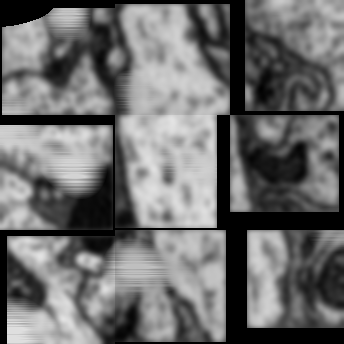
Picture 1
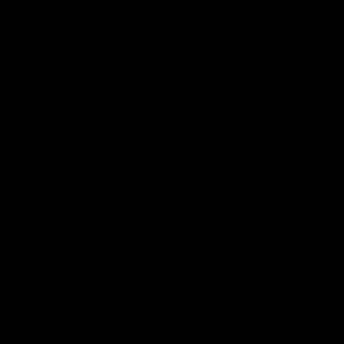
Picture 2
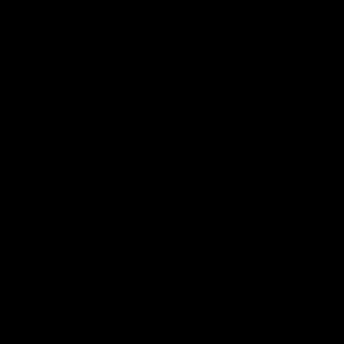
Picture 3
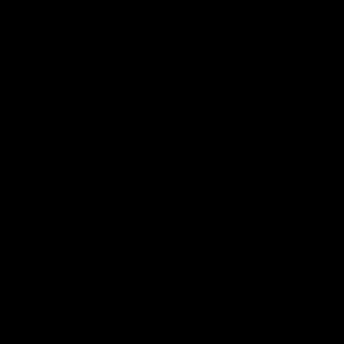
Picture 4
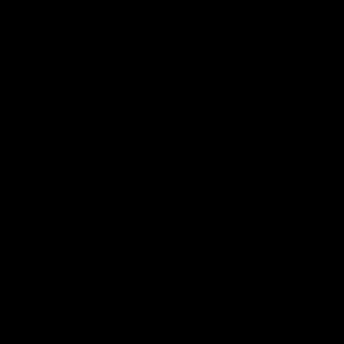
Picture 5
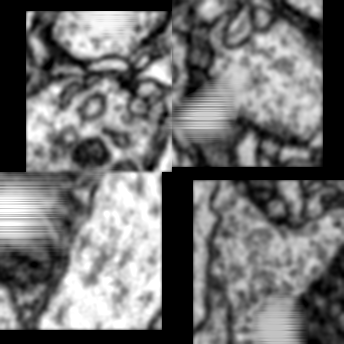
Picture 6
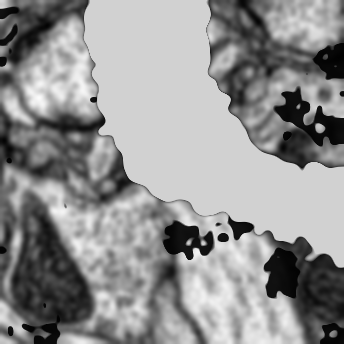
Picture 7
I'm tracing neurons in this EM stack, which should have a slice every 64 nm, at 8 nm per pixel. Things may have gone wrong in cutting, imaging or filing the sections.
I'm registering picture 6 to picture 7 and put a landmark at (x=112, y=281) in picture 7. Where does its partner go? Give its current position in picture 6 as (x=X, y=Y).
(x=268, y=300)

